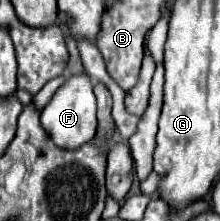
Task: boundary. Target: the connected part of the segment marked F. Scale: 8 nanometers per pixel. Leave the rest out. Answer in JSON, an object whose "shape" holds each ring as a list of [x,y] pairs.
{"shape":[[[86,73],[70,75],[68,81],[54,93],[54,97],[48,101],[48,105],[40,113],[42,127],[46,133],[50,133],[50,139],[58,147],[74,149],[84,143],[88,143],[96,135],[96,97],[92,91],[92,81]]]}

